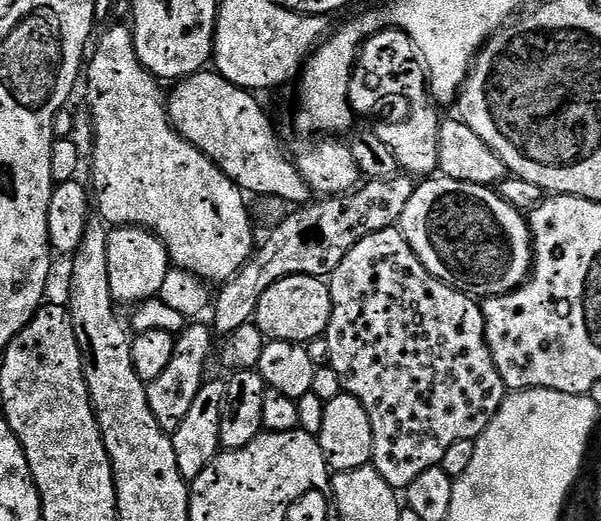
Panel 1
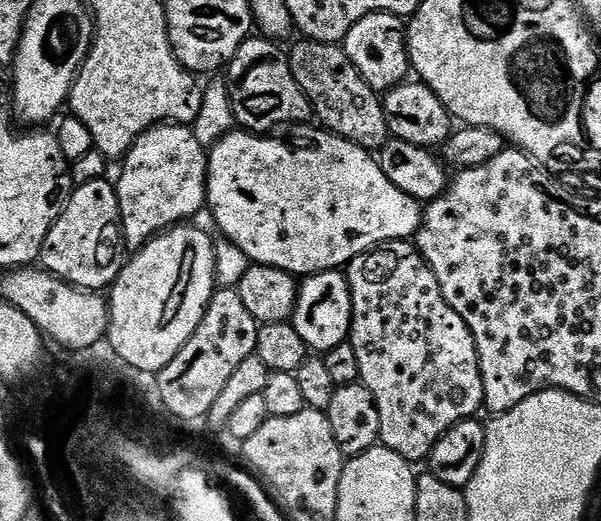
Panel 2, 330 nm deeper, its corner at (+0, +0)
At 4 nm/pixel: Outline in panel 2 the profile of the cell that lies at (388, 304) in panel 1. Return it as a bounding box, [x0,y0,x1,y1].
[346,240,484,466]

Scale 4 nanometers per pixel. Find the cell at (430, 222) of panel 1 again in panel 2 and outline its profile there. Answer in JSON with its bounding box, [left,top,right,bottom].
[207,122,422,278]

